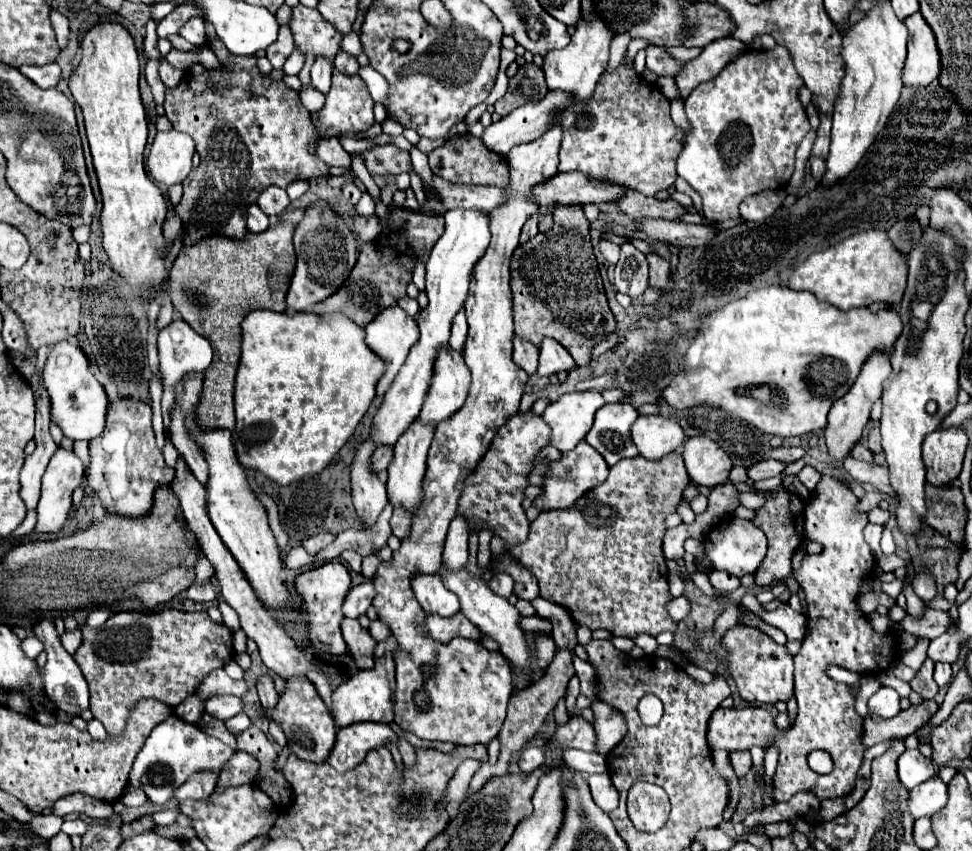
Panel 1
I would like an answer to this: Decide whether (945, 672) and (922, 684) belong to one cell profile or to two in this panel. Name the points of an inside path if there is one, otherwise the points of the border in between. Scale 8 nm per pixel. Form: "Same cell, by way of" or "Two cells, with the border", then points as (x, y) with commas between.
Two cells, with the border (935, 662), (935, 671), (933, 676), (936, 680), (936, 683), (939, 685), (939, 688)

